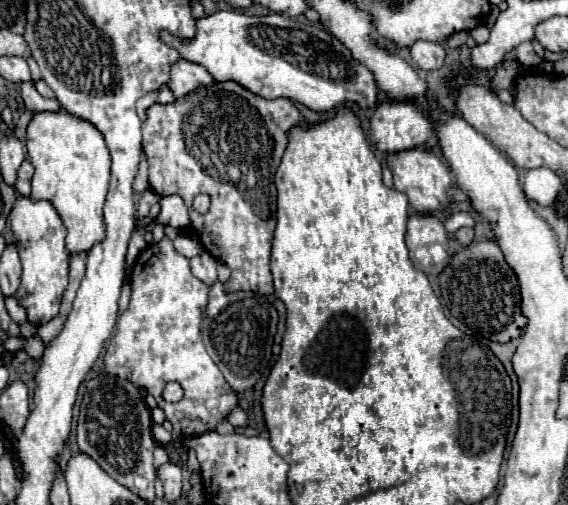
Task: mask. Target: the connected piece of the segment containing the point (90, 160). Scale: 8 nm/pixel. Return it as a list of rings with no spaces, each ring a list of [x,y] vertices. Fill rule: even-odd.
[[[39,112],[27,126],[27,152],[35,168],[31,200],[47,200],[61,216],[67,238],[67,252],[89,252],[105,238],[103,202],[107,194],[107,180],[111,158],[101,132],[67,112]]]

